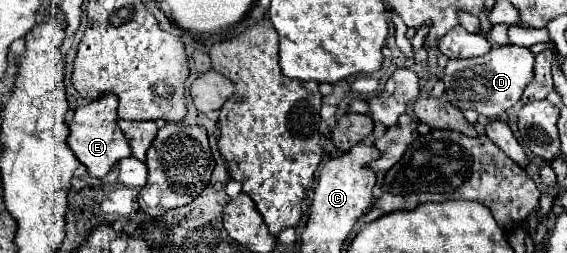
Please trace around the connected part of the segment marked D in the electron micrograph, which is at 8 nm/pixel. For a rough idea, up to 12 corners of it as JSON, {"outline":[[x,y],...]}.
{"outline":[[525,46],[449,60],[445,98],[491,120],[533,80]]}

